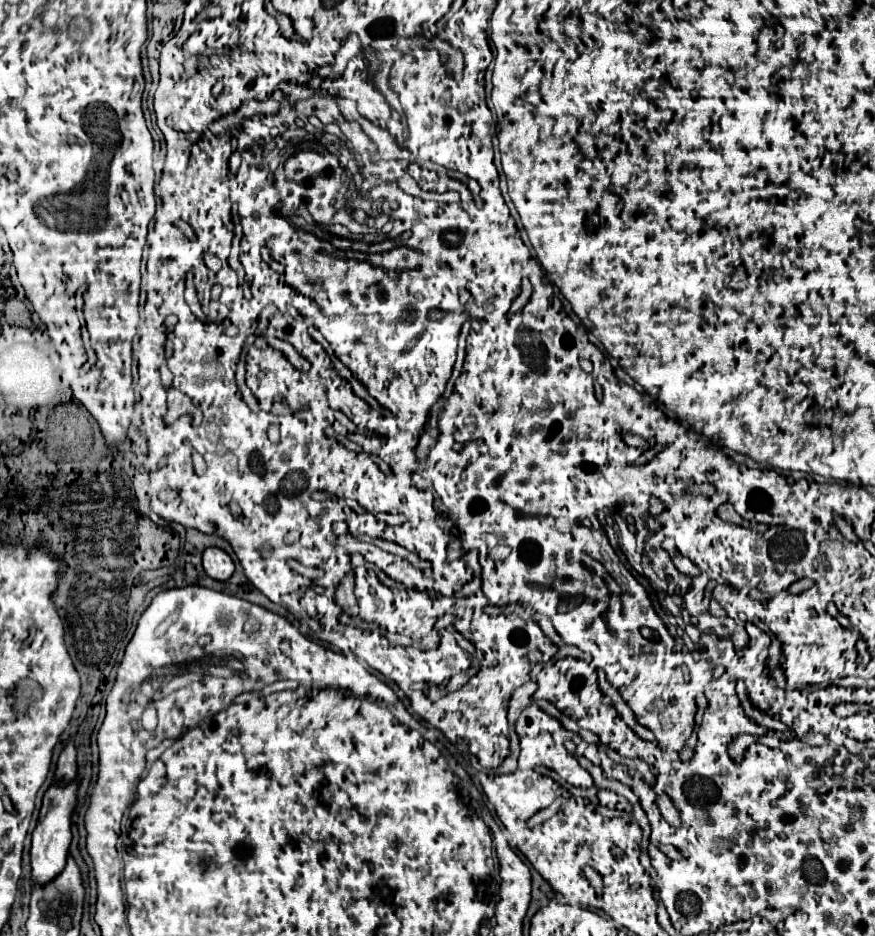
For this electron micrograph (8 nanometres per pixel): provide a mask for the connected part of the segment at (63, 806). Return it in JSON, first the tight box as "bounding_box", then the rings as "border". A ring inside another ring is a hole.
{"bounding_box":[31,782,77,886],"border":[[[77,782],[67,784],[65,788],[51,786],[43,796],[43,808],[39,814],[39,826],[33,830],[33,848],[31,848],[31,880],[33,886],[45,886],[55,880],[67,862],[67,848],[71,844],[71,812],[75,808]]]}

